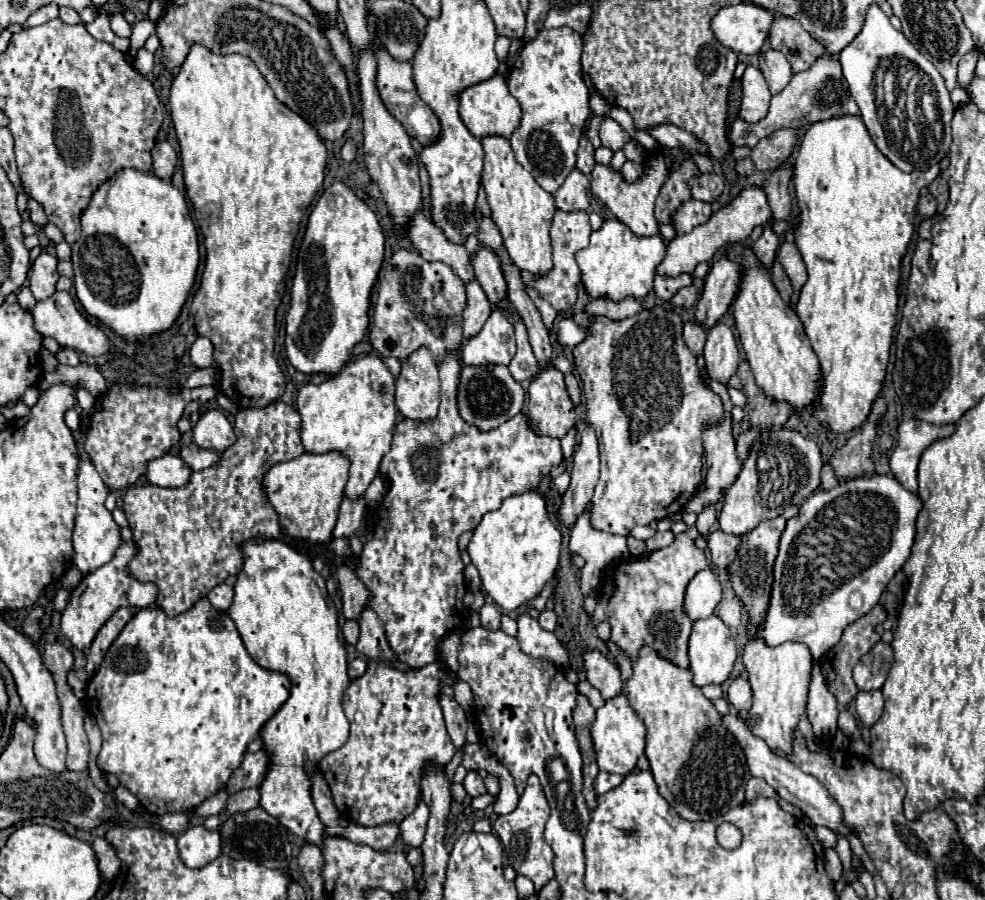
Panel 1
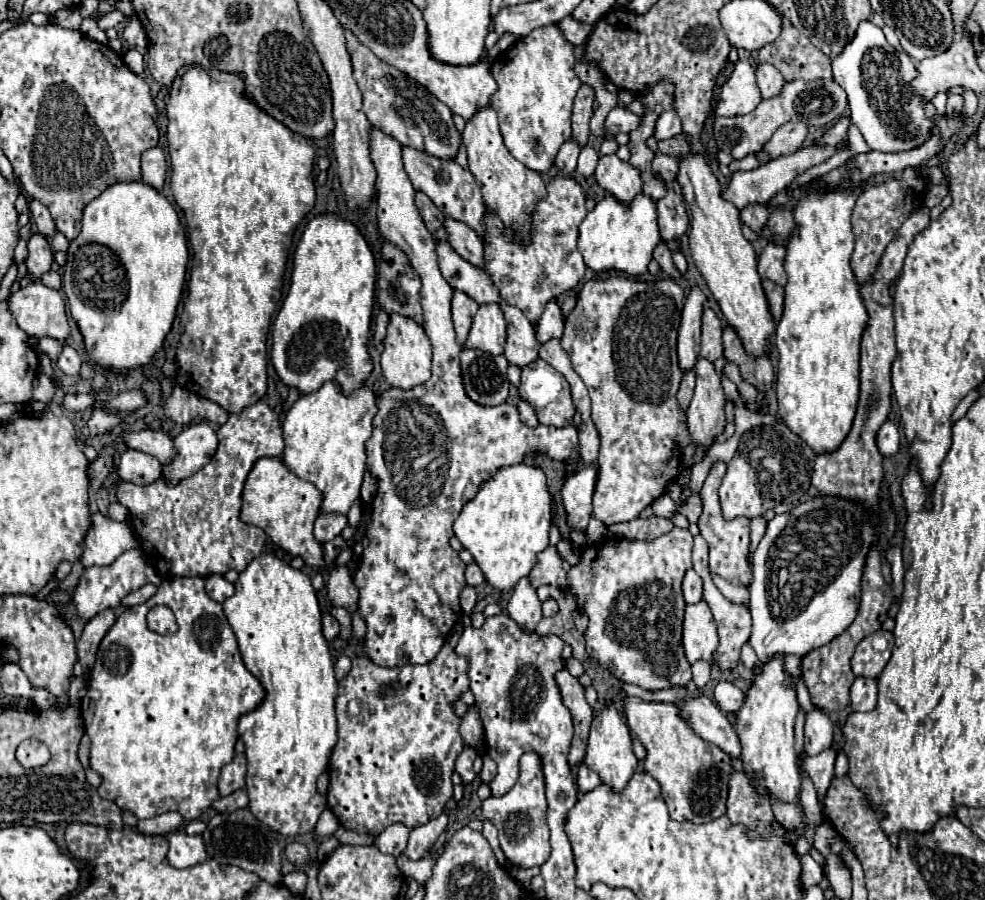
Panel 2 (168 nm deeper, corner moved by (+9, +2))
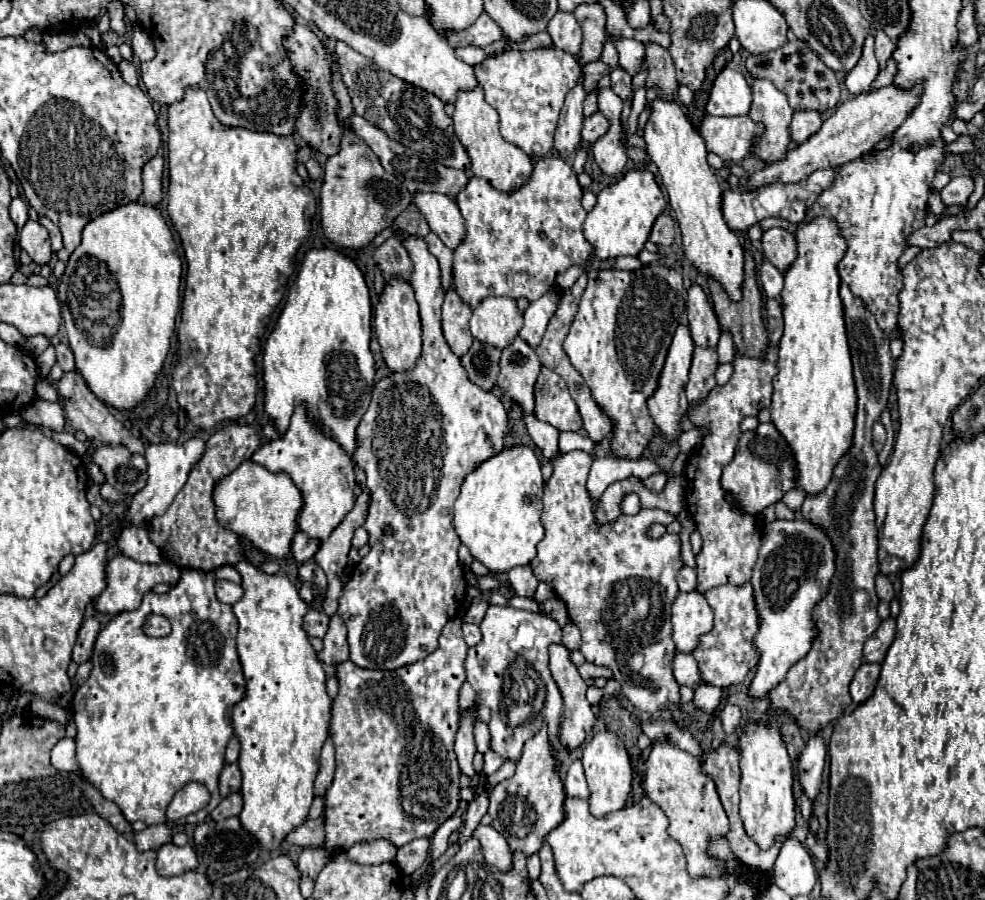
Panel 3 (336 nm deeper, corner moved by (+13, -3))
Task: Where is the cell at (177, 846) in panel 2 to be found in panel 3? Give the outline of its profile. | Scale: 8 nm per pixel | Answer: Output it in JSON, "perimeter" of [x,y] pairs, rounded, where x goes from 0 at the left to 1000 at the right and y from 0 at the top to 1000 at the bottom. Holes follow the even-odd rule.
{"perimeter":[[[172,936],[159,944],[159,969],[163,973],[180,973],[198,964],[200,951],[192,938],[178,940],[176,936]]]}

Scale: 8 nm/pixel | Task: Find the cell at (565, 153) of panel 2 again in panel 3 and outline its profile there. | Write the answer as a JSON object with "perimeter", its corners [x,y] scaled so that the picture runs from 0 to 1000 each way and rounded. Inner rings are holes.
{"perimeter":[[[588,89],[588,93],[576,104],[576,111],[568,131],[568,140],[563,147],[563,167],[572,176],[578,176],[590,158],[592,111],[594,111],[594,100]]]}

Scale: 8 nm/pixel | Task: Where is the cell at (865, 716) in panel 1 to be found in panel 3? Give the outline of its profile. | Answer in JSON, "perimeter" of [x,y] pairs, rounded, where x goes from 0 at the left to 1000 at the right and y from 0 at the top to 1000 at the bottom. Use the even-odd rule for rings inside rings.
{"perimeter":[[[876,738],[870,744],[870,749],[864,758],[864,776],[870,784],[874,784],[886,771],[890,756],[892,756],[892,747],[894,747],[892,738]]]}

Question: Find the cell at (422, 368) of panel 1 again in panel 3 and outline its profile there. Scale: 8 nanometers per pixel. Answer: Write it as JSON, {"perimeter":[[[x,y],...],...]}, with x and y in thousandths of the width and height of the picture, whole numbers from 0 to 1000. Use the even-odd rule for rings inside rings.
{"perimeter":[[[399,309],[391,324],[385,329],[385,338],[381,340],[381,371],[387,382],[387,393],[397,413],[411,413],[423,407],[427,396],[427,358],[425,358],[425,342],[419,329],[417,316]]]}

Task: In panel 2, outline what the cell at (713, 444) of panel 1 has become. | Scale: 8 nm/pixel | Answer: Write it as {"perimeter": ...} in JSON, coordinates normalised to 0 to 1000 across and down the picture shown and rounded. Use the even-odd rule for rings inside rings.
{"perimeter":[[[710,399],[706,403],[706,437],[697,457],[699,481],[704,492],[722,494],[722,488],[736,477],[736,437],[732,421],[720,399]]]}

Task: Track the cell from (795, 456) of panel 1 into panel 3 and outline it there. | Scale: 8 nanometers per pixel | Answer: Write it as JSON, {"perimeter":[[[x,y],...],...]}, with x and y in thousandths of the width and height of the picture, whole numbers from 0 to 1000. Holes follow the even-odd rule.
{"perimeter":[[[771,471],[769,478],[752,482],[746,500],[746,509],[734,520],[734,529],[732,529],[732,542],[742,564],[748,564],[760,573],[769,573],[779,562],[789,560],[797,551],[797,540],[795,542],[789,540],[789,524],[791,524],[791,536],[793,538],[799,536],[799,544],[807,542],[809,516],[801,493],[791,482],[791,478],[785,471]]]}

